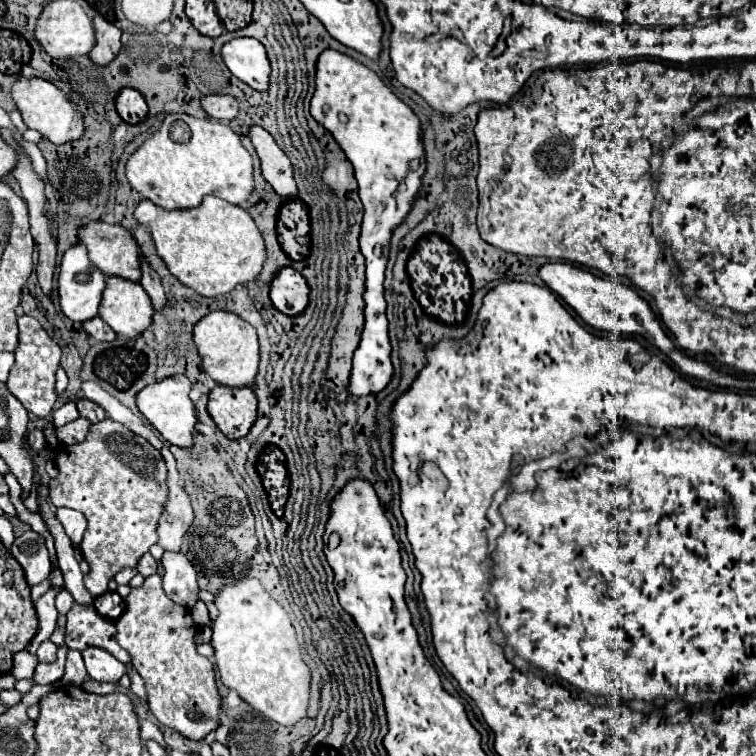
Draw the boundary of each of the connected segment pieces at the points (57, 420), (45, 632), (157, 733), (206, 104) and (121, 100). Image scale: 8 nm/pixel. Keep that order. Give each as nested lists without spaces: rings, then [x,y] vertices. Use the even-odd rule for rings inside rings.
[[[68,401],[64,407],[54,411],[54,427],[64,427],[64,425],[68,425],[70,421],[74,421],[78,417],[80,417],[80,413],[78,413],[76,405],[72,401]]]
[[[50,587],[34,605],[36,605],[36,613],[38,613],[38,633],[36,637],[32,639],[32,643],[28,645],[28,651],[30,653],[36,653],[36,649],[40,647],[42,641],[50,639],[54,627],[56,627],[56,617],[58,617],[58,611],[56,611],[56,605],[54,605],[54,599],[56,595],[60,593],[62,589],[58,587]]]
[[[138,719],[138,725],[140,725],[140,739],[146,741],[146,739],[154,739],[158,741],[160,745],[166,747],[164,739],[162,739],[162,731],[158,729],[158,725],[154,725],[152,721],[146,721],[146,719]]]
[[[208,95],[202,97],[202,109],[208,113],[208,117],[232,121],[238,115],[238,101],[232,95]]]
[[[122,89],[118,99],[116,99],[116,109],[118,109],[118,115],[130,123],[130,125],[136,125],[136,123],[142,123],[148,115],[148,105],[142,97],[142,93],[138,93],[136,89]]]

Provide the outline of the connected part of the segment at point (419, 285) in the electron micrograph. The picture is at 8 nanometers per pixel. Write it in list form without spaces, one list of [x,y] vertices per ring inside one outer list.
[[[438,235],[420,239],[420,243],[416,245],[408,261],[408,275],[410,275],[414,295],[424,307],[426,315],[446,325],[464,323],[472,301],[472,283],[466,265],[462,263],[462,257],[458,255],[458,251],[454,251],[454,247],[450,247],[450,243],[438,239]]]

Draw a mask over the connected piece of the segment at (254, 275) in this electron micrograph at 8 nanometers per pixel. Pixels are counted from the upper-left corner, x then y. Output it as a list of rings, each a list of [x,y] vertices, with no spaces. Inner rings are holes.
[[[206,197],[202,203],[204,225],[200,231],[200,209],[198,209],[198,227],[194,211],[188,211],[188,225],[178,225],[184,231],[162,231],[162,249],[160,255],[168,265],[170,273],[176,275],[186,287],[198,291],[204,297],[214,297],[230,293],[236,285],[258,279],[266,263],[266,245],[264,239],[248,211],[234,207],[218,197]]]

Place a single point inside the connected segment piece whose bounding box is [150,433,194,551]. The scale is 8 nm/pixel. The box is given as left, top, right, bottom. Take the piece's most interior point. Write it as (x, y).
(176, 520)

